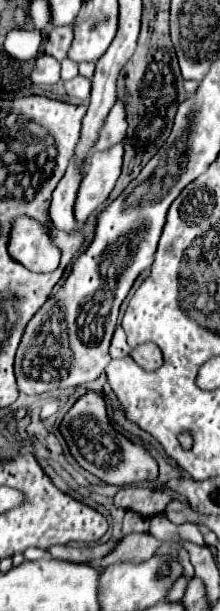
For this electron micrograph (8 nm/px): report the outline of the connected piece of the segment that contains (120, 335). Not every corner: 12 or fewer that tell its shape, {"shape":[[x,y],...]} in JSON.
{"shape":[[123,328],[111,340],[111,358],[125,358],[131,350]]}

